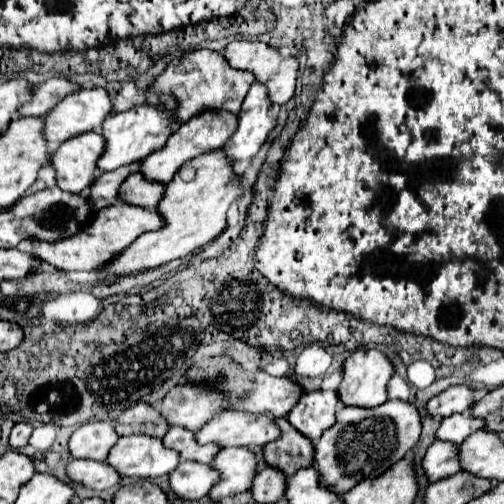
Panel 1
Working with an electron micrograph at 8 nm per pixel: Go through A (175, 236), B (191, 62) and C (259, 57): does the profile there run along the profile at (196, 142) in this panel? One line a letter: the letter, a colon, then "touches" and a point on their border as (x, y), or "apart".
A: touches (192, 159)
B: touches (208, 109)
C: apart

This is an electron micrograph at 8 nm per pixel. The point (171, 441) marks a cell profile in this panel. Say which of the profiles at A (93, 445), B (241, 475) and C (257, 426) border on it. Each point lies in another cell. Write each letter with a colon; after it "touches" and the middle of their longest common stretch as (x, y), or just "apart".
A: apart
B: touches (214, 456)
C: touches (204, 444)

